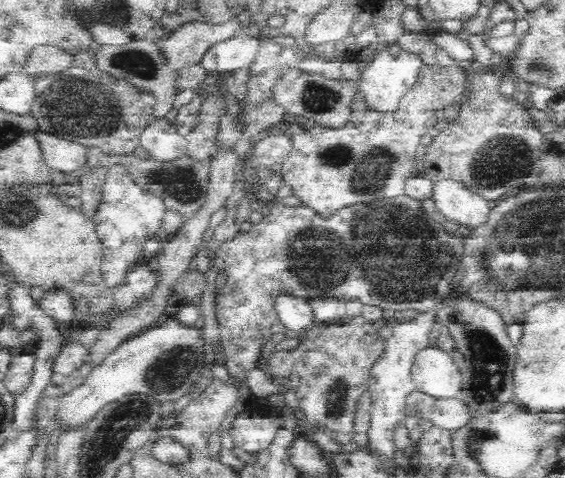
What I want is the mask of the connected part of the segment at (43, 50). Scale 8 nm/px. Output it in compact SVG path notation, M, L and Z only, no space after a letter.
M48 44L34 46L26 57L23 71L31 77L43 74L60 74L72 67L73 55L62 48Z

